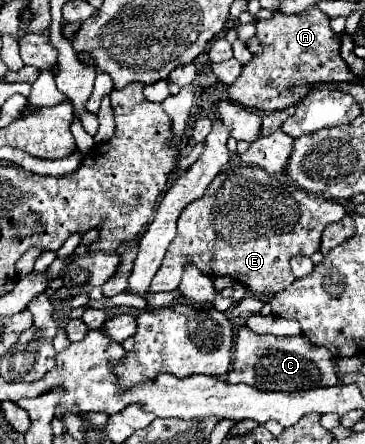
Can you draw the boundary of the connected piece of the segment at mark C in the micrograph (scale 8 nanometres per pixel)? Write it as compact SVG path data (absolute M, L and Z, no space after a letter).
M247 325L237 329L233 371L227 375L227 383L247 383L261 391L305 391L315 387L337 385L335 359L325 347L313 345L305 335L301 337L275 337L253 333Z

